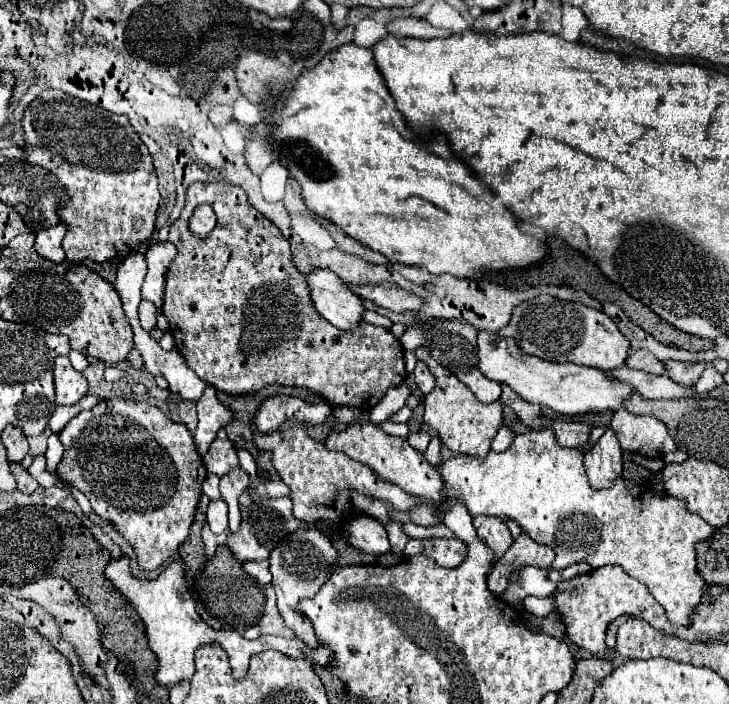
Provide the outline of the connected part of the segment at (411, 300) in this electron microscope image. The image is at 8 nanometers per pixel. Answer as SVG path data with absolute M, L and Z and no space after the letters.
M379 283L379 285L349 285L349 289L359 295L361 299L369 299L379 307L385 307L395 313L403 311L419 311L423 305L423 299L399 289L391 283Z

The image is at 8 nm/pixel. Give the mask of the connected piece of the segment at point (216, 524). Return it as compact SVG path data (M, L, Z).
M223 499L211 501L206 512L206 522L215 534L221 534L228 530L228 506Z

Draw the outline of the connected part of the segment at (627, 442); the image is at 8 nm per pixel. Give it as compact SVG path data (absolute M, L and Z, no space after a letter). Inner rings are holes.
M619 409L615 411L609 427L615 431L625 451L633 451L643 457L663 457L677 449L663 421L655 417L639 417Z

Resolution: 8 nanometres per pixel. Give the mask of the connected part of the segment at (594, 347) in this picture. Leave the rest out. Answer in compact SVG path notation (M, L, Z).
M541 295L531 301L521 303L509 321L499 331L501 337L515 337L517 345L539 359L555 361L555 363L575 363L585 367L597 367L601 371L609 371L625 365L629 353L629 341L617 329L617 325L597 309L587 305L561 301L551 295Z

